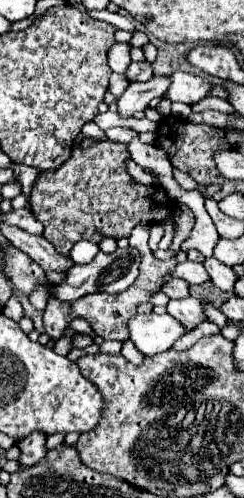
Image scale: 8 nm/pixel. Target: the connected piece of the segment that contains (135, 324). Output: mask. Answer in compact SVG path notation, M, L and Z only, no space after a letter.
M138 314L130 320L130 340L134 346L148 356L166 352L174 346L178 338L182 338L188 328L170 314Z

